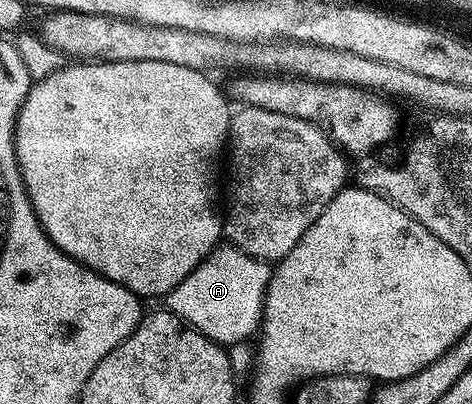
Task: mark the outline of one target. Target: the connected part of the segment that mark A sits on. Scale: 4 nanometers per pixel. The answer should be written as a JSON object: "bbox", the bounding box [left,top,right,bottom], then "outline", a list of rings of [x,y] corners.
{"bbox":[163,242,271,344],"outline":[[[225,242],[214,248],[206,260],[199,262],[199,266],[195,266],[195,270],[191,270],[191,274],[187,274],[187,278],[183,278],[183,282],[164,297],[163,304],[214,344],[241,344],[248,336],[258,335],[270,277],[271,268],[266,261],[248,256],[243,250]]]}

